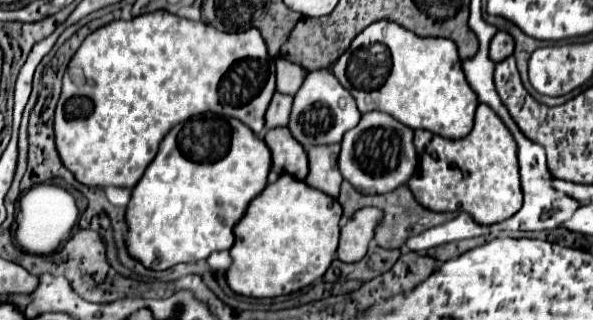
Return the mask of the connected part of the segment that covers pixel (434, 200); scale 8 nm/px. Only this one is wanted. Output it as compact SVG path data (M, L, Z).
M481 103L475 113L475 127L471 133L463 139L445 139L441 135L435 135L425 129L415 131L415 149L417 149L417 171L409 179L409 189L417 197L421 205L433 211L467 211L473 215L477 223L491 225L497 221L503 221L511 217L515 211L523 205L523 191L521 191L521 179L519 179L519 163L517 163L517 143L511 135L511 131L505 127L501 117L497 113Z

